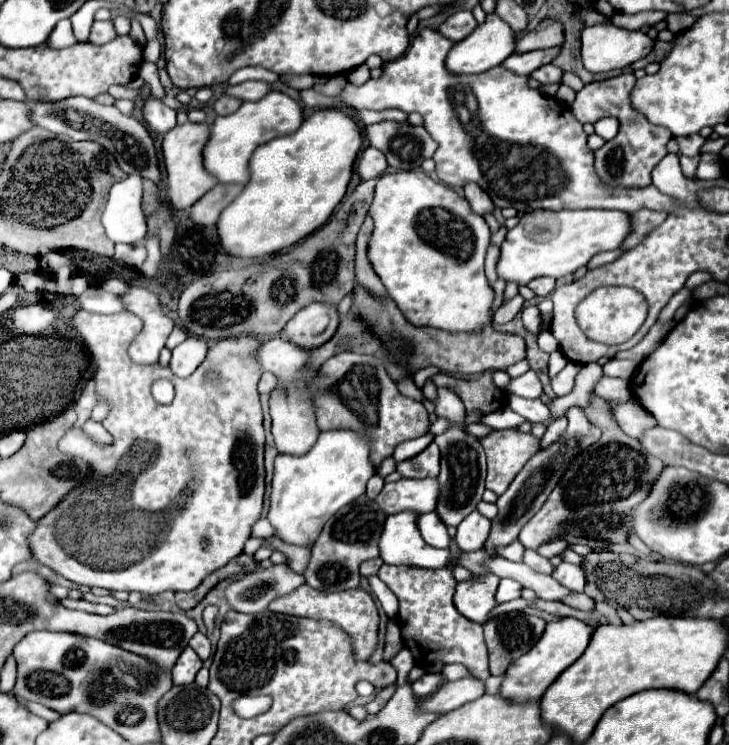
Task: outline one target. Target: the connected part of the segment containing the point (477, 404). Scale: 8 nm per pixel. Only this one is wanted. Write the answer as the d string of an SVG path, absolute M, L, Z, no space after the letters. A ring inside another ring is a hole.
M489 371L481 373L477 379L457 379L447 373L437 373L433 375L433 383L437 387L447 387L457 393L467 413L481 411L487 415L507 405L507 393L493 385Z

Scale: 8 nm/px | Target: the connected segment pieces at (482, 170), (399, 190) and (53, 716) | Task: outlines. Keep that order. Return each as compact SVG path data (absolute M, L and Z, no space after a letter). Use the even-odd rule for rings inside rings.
M423 29L423 31L419 31L419 33L417 33L417 35L415 35L415 39L413 39L413 43L411 43L411 45L409 45L409 47L407 47L407 51L405 51L405 53L403 53L403 55L401 55L401 57L399 57L399 59L395 59L395 61L389 61L389 63L385 63L385 65L383 65L383 75L381 75L381 77L379 77L379 79L369 79L369 81L367 81L367 83L365 83L365 85L361 85L361 87L355 87L355 85L351 85L351 83L347 83L347 85L345 85L345 91L343 91L343 93L341 93L341 99L343 99L343 101L345 101L345 103L349 103L349 107L361 107L361 109L375 109L375 111L379 111L379 109L389 109L389 107L391 107L391 109L401 109L401 111L405 111L405 113L411 113L411 111L417 111L417 113L421 113L421 117L423 117L423 121L425 121L425 123L423 123L423 127L425 127L425 129L427 129L427 133L429 133L429 135L431 135L431 137L433 137L433 139L435 139L435 141L437 141L437 143L439 143L439 149L437 149L437 151L435 151L435 155L433 155L433 161L435 161L435 165L437 165L437 167L435 167L435 173L437 173L437 177L439 177L439 179L441 179L441 181L443 181L443 183L447 183L447 185L449 185L449 187L457 187L457 185L461 185L461 187L463 187L463 185L465 185L465 183L471 183L471 181L475 181L475 183L479 183L479 187L481 187L481 189L483 189L483 191L485 191L485 193L487 193L487 195L489 195L489 197L491 197L491 201L493 201L493 203L495 203L495 205L497 205L497 207L501 207L501 209L503 209L503 207L515 207L515 209L517 209L517 211L519 211L519 213L527 213L527 211L535 211L535 209L551 209L551 211L559 211L559 209L585 209L585 207L599 207L599 209L619 209L619 211L625 211L625 213L629 213L629 211L637 211L637 209L641 209L641 207L647 207L647 209L663 209L663 211L667 211L667 213L669 213L669 211L673 211L673 201L671 201L671 199L669 199L669 197L667 197L667 195L663 195L663 193L659 193L659 191L657 191L657 189L655 189L655 187L653 187L653 185L649 185L649 187L645 187L645 189L621 189L621 187L607 187L607 185L603 185L603 183L601 183L601 181L599 181L599 177L597 177L597 175L595 175L595 171L593 171L593 151L591 151L591 149L589 149L589 147L587 147L587 135L585 135L585 131L583 131L583 125L581 125L581 123L579 123L579 121L577 121L577 119L575 119L575 117L573 117L573 113L571 113L571 109L569 109L569 105L567 105L567 103L563 103L563 101L559 101L559 99L555 99L555 97L547 97L547 95L541 95L541 93L539 93L539 91L537 91L537 89L529 89L529 87L527 87L527 77L521 77L521 75L515 75L515 73L511 73L511 71L507 71L507 69L503 69L503 67L493 67L493 69L491 69L491 71L485 71L485 73L479 73L479 75L451 75L451 73L449 73L449 71L447 71L447 69L445 69L445 55L447 55L447 53L449 53L449 49L451 49L451 47L453 47L453 41L449 41L449 39L445 39L445 37L443 37L443 35L439 35L439 33L437 33L437 31L433 31L433 29ZM469 101L475 101L475 105L477 105L477 109L475 109L475 111L473 111L473 109L469 109L469 111L467 111L467 119L465 119L465 109L463 109L463 107L465 107L465 105L469 105Z
M399 171L377 179L375 199L369 213L375 221L369 239L369 261L381 277L387 295L397 303L405 319L413 325L445 331L479 331L491 321L493 289L483 273L483 259L491 243L491 231L481 215L469 211L469 201L465 197L459 197L447 185L433 181L423 171Z
M11 692L11 693L16 697L16 699L18 700L18 702L20 704L23 704L32 713L44 718L48 722L55 721L61 716L59 713L41 705L40 703L25 701L22 698L20 698L19 696L17 696L16 694L14 694L13 692Z

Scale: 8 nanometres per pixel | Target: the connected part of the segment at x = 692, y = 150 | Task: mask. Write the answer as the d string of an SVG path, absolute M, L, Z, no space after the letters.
M689 135L689 137L675 137L675 141L679 143L679 153L681 155L697 155L699 153L699 147L703 145L703 137L701 135Z

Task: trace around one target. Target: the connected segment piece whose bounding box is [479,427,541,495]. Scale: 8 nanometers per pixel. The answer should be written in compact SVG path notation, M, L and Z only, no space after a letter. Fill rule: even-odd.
M501 429L491 431L485 437L479 437L481 447L487 455L487 481L485 487L501 495L511 485L521 467L537 453L539 439L531 433L521 433L519 429Z

